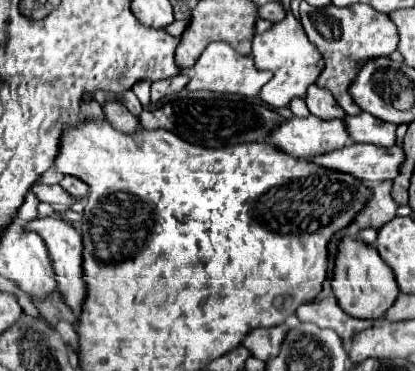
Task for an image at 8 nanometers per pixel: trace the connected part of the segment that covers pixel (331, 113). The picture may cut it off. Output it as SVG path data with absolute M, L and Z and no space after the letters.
M315 83L309 85L305 101L307 101L309 111L319 119L341 119L347 115L343 107L335 101L335 97L327 89L317 87Z

